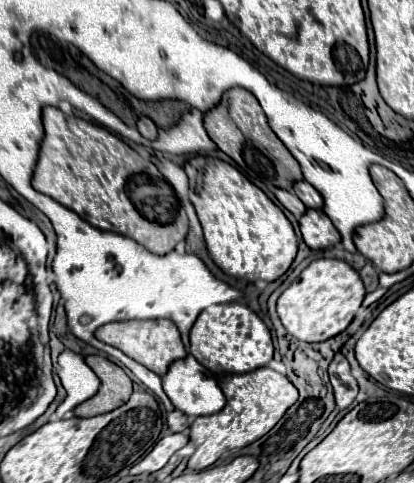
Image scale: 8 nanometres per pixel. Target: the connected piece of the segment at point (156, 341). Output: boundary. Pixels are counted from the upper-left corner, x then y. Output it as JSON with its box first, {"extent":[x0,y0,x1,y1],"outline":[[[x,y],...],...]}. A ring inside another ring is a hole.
{"extent":[95,319,187,375],"outline":[[[169,319],[115,321],[115,323],[107,323],[107,325],[99,327],[95,331],[95,337],[99,341],[103,341],[103,343],[109,343],[109,345],[121,349],[125,355],[129,355],[131,359],[135,359],[137,363],[145,365],[147,369],[151,369],[157,375],[165,375],[173,361],[187,357],[187,351],[185,351],[185,345],[181,343],[179,331]]]}

